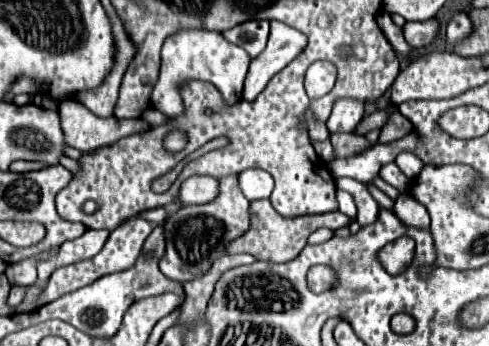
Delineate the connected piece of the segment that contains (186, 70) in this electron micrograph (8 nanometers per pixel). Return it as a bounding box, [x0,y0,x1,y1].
[151,29,251,117]

